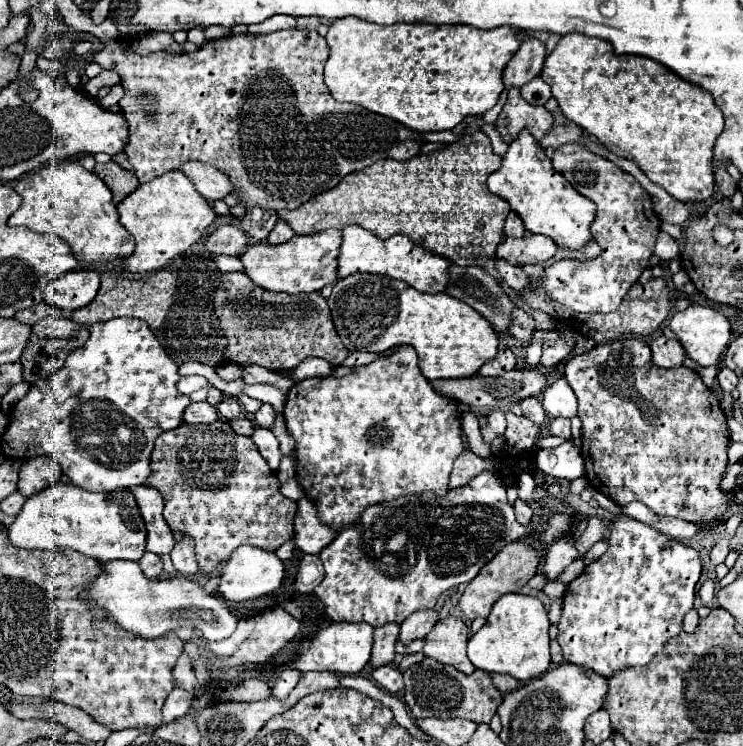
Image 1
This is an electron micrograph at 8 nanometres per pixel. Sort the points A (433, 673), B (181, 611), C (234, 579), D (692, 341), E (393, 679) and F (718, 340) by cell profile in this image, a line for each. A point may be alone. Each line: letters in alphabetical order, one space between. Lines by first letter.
A
B
C
D F
E

